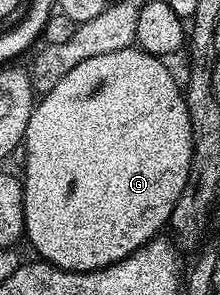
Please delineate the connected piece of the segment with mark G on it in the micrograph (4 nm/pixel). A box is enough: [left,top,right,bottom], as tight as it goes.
[23,48,193,270]

